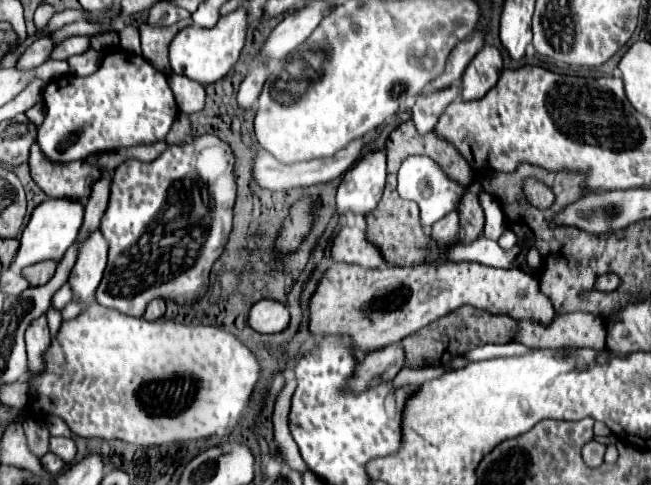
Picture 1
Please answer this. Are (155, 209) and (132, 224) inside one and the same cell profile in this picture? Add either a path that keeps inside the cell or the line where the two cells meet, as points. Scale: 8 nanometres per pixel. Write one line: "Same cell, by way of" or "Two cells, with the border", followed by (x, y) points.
Same cell, by way of (141, 214)

